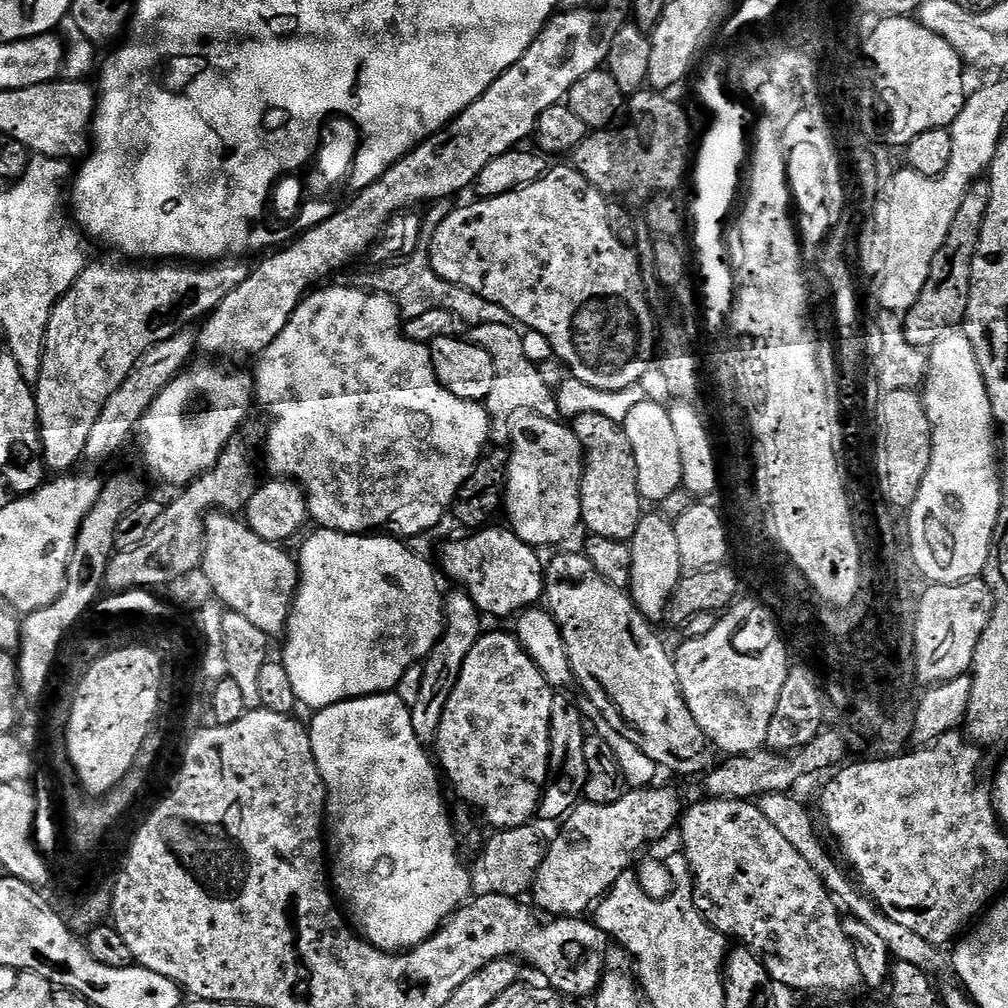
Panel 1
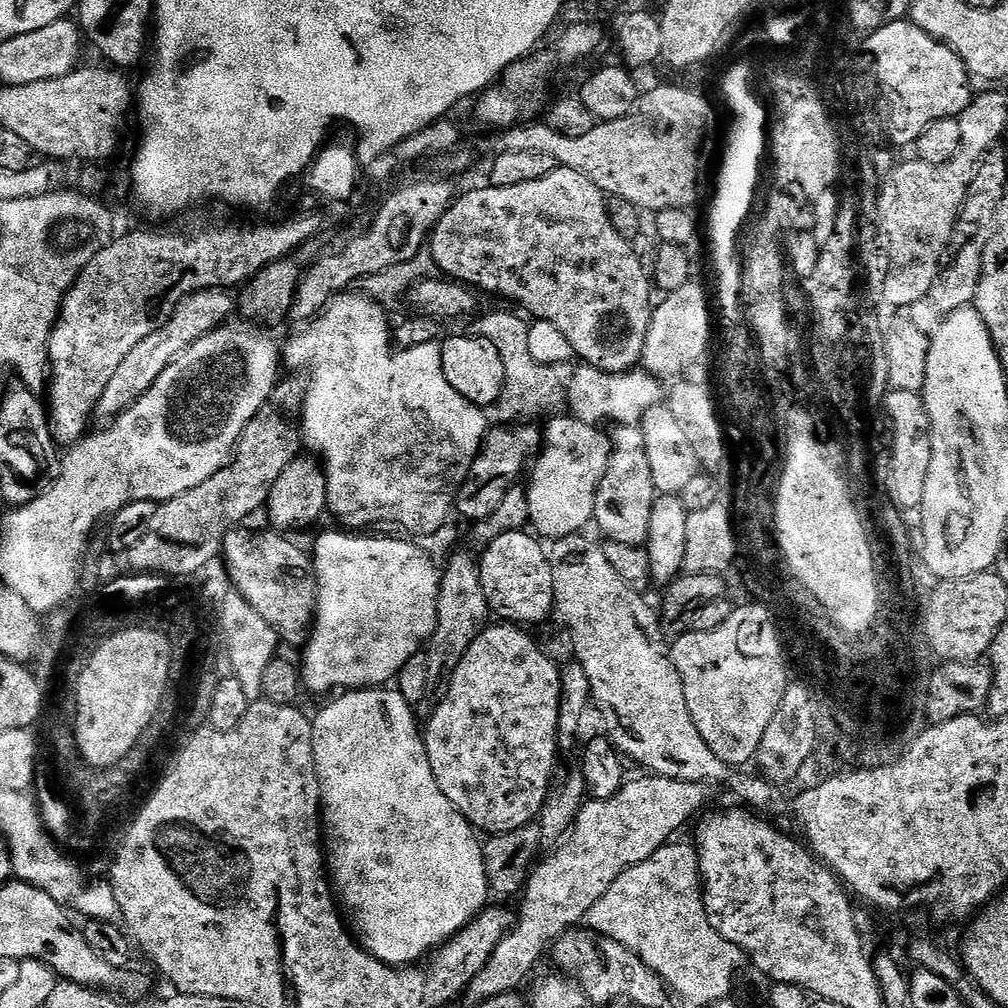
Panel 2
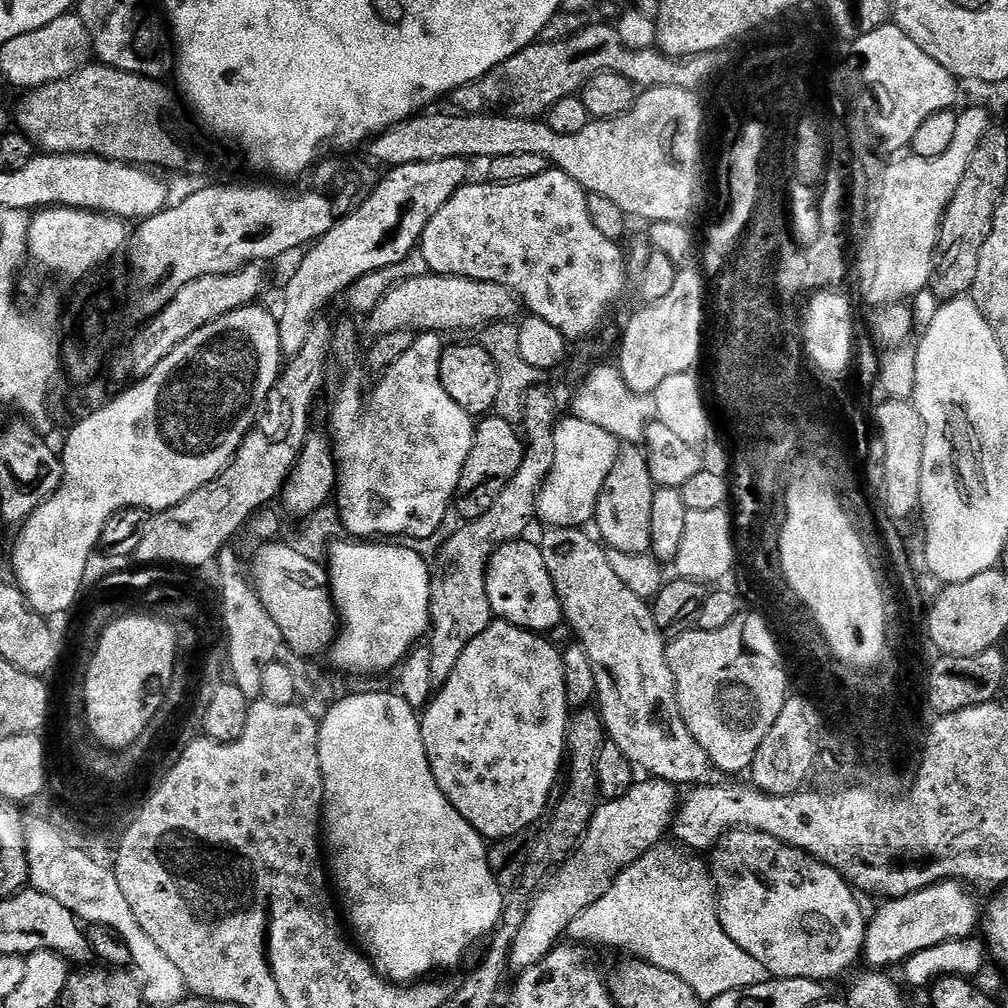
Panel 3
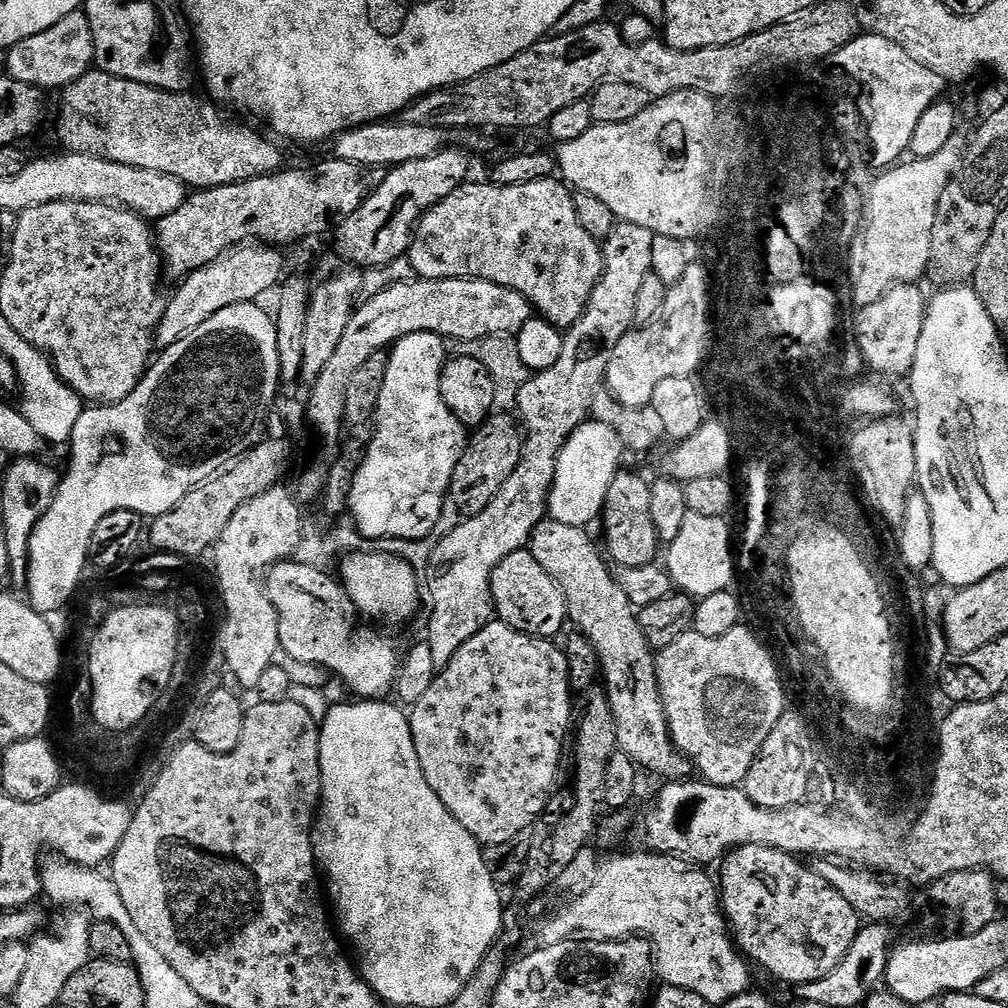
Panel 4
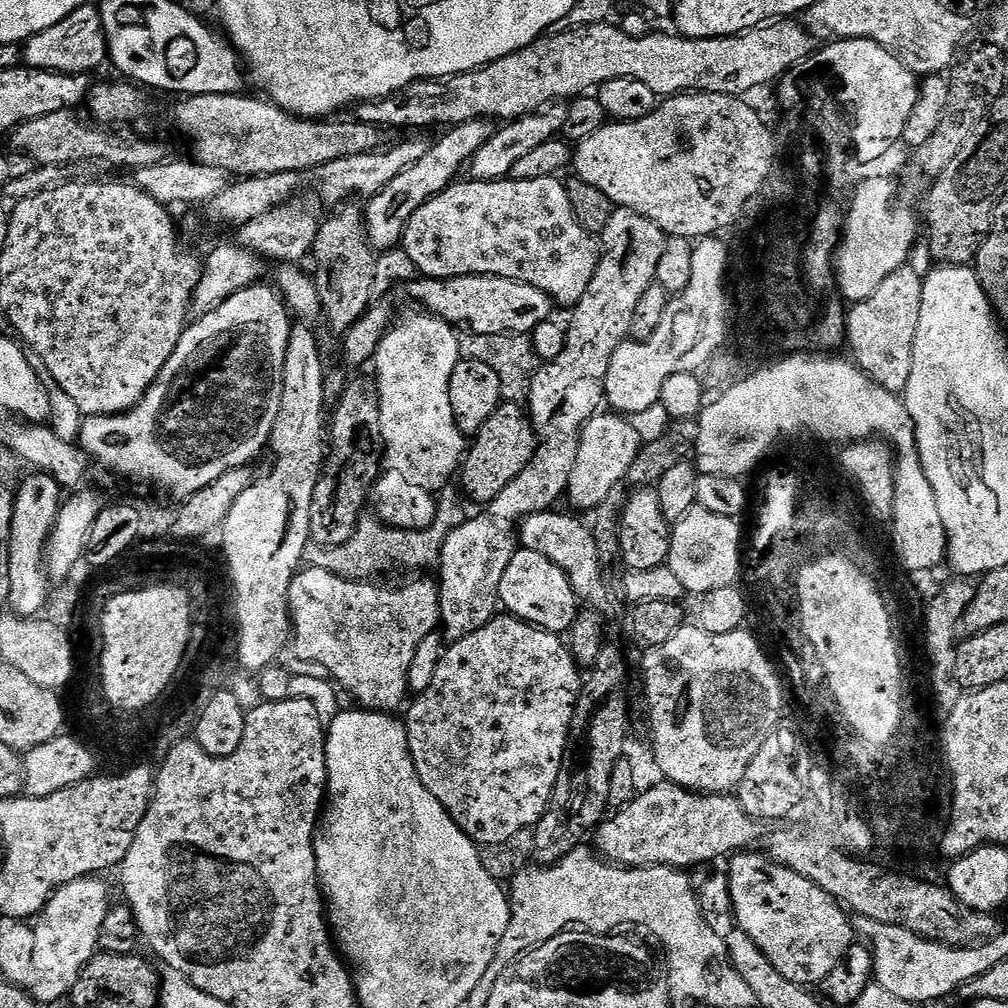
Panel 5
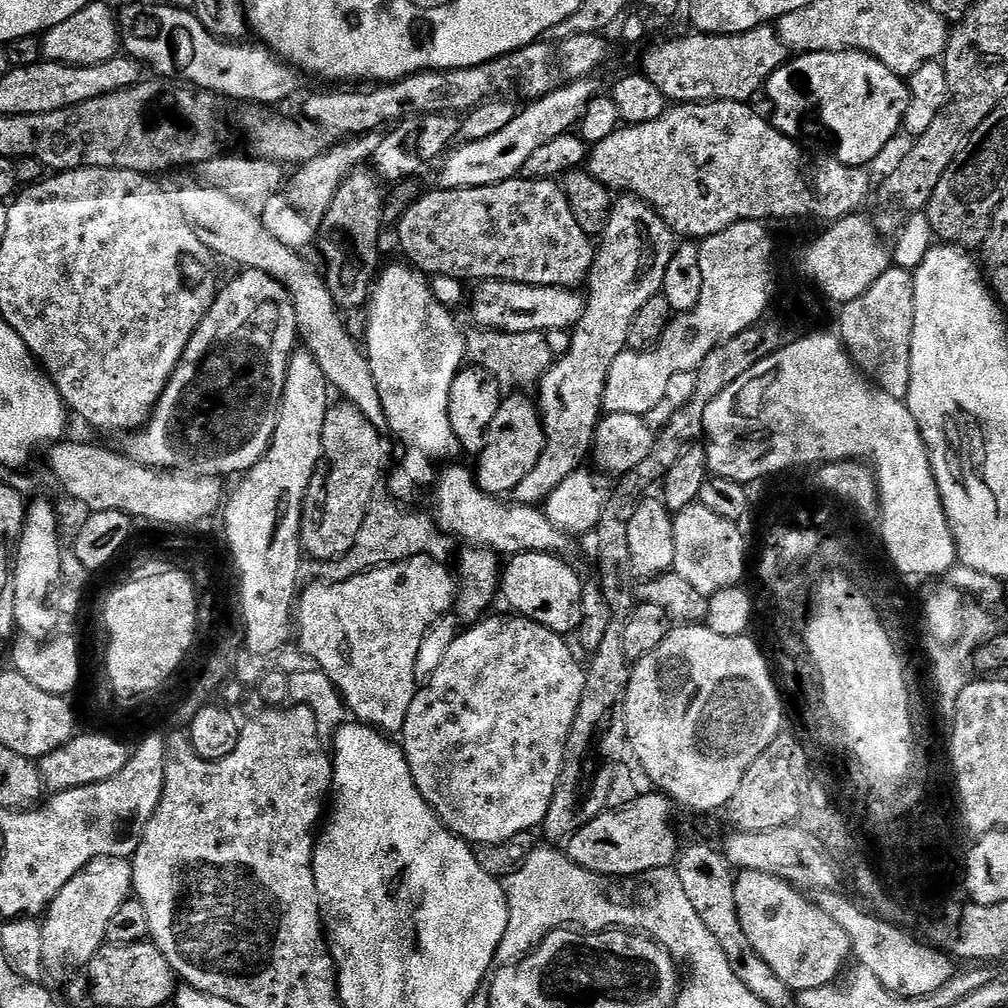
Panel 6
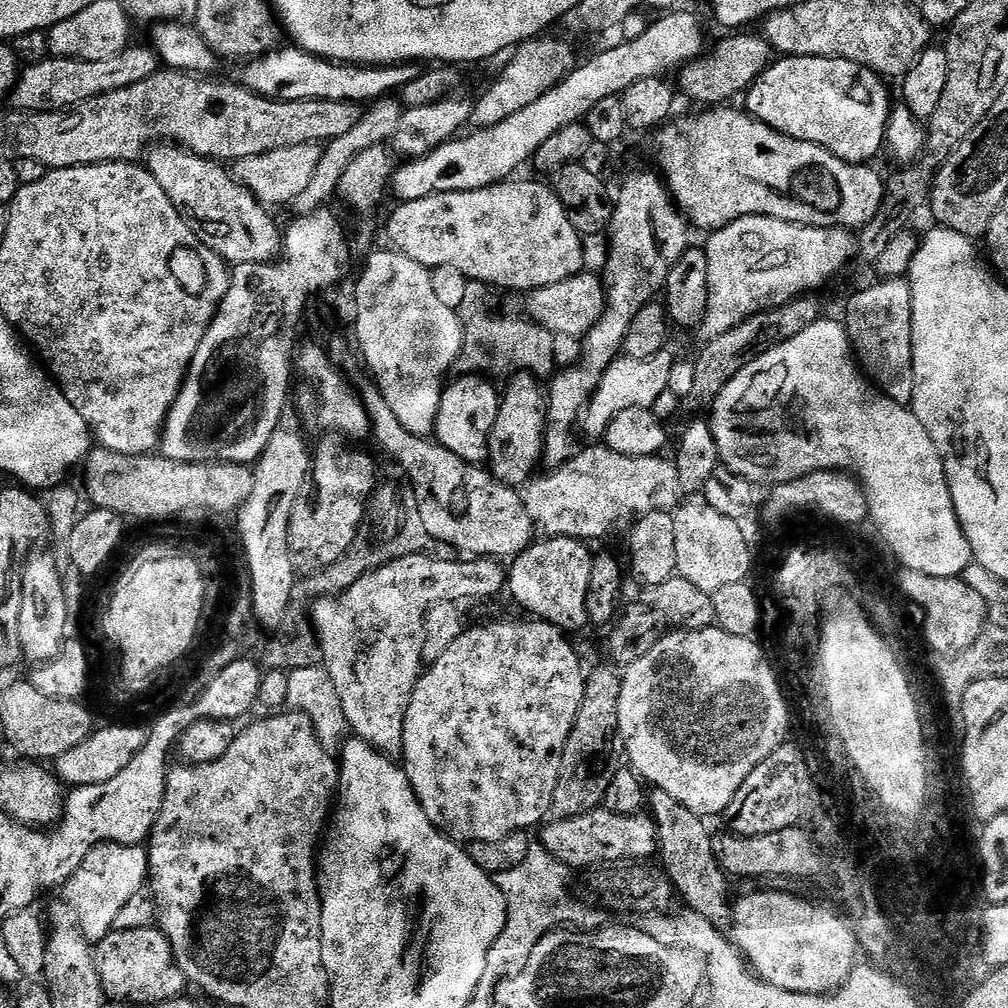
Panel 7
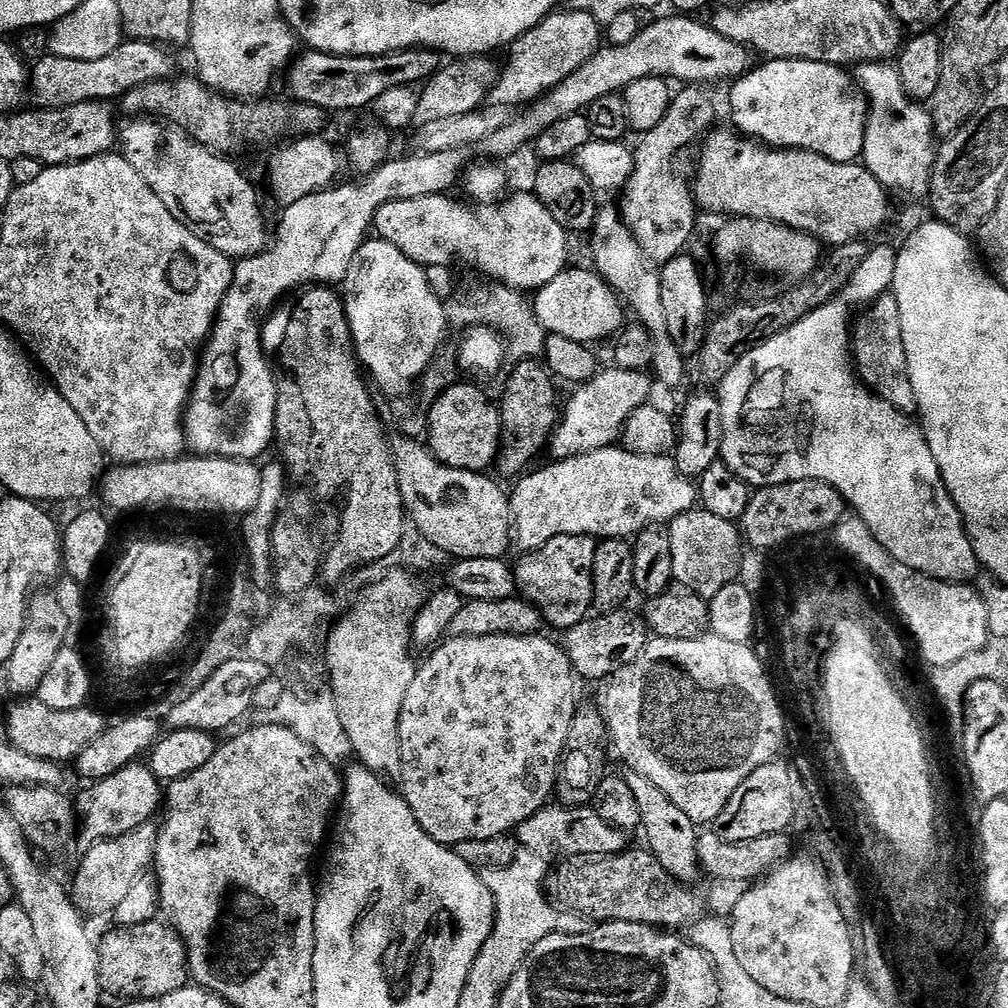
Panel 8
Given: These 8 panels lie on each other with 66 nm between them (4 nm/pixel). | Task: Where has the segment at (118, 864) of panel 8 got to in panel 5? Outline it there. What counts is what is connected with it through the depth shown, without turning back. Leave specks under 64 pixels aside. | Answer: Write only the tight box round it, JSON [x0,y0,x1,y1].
[30,878,110,1006]

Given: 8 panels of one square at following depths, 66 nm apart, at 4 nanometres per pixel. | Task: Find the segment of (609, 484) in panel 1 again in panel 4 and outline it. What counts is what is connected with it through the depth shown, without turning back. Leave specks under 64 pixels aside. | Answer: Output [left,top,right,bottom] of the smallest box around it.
[602,470,662,568]

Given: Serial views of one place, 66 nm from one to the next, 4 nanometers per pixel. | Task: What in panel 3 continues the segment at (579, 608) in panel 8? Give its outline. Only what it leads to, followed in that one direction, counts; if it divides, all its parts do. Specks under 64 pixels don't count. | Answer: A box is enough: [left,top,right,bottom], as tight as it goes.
[486,538,562,634]

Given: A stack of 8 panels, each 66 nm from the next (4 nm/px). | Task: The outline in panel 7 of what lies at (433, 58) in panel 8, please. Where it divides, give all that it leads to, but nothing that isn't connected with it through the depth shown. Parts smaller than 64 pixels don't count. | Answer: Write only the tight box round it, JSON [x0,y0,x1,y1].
[238,46,426,106]

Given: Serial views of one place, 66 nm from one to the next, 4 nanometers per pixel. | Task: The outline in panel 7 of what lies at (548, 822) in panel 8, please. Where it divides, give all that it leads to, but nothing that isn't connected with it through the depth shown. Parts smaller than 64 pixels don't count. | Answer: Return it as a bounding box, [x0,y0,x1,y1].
[538,806,658,870]

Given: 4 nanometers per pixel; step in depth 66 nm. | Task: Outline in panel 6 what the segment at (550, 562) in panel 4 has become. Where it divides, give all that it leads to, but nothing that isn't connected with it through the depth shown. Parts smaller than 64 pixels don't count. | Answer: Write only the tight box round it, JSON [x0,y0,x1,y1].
[434,464,569,558]

